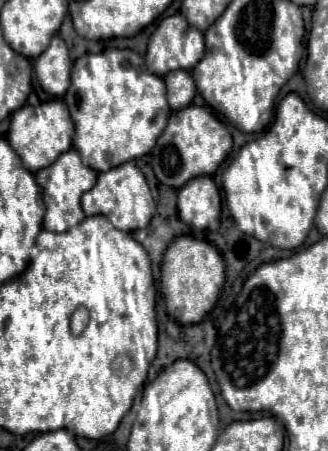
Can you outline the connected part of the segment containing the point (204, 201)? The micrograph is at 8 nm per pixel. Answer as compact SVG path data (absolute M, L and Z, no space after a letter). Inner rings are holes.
M209 175L189 179L177 191L179 217L195 229L215 231L221 215L221 195Z

